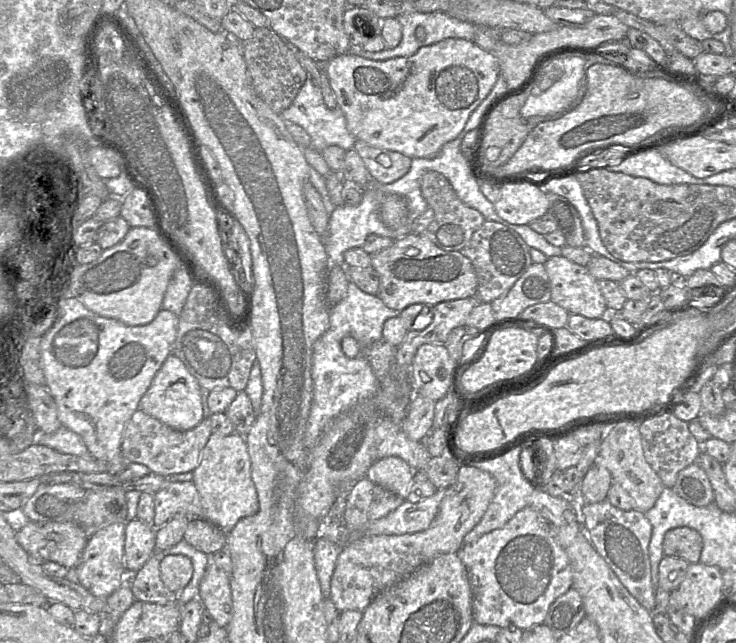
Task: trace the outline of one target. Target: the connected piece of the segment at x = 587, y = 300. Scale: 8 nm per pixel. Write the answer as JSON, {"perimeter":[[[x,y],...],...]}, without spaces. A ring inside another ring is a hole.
{"perimeter":[[[563,256],[549,257],[544,263],[551,289],[551,301],[569,314],[589,319],[606,317],[608,308],[598,281],[586,267]]]}

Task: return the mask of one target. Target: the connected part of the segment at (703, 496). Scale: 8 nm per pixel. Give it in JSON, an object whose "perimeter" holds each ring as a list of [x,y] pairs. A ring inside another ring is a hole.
{"perimeter":[[[697,462],[678,473],[673,490],[696,507],[705,507],[714,503],[713,488],[704,469]]]}

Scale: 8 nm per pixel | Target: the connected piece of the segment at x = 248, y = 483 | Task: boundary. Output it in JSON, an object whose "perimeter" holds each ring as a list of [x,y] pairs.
{"perimeter":[[[235,432],[229,435],[210,435],[193,471],[193,482],[200,495],[203,518],[225,533],[231,531],[240,519],[256,514],[259,509],[246,440]]]}

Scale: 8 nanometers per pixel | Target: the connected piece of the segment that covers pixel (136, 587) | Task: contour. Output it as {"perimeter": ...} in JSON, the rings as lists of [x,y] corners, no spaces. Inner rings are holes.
{"perimeter":[[[155,552],[142,568],[131,575],[129,585],[137,601],[150,603],[178,602],[178,593],[169,590],[161,579],[162,554]]]}

